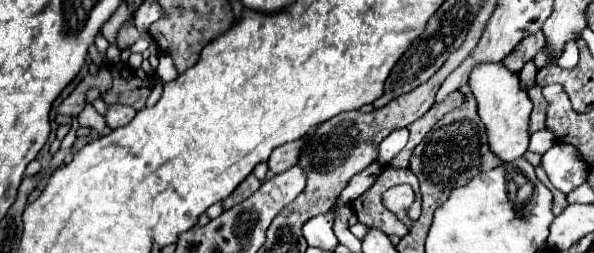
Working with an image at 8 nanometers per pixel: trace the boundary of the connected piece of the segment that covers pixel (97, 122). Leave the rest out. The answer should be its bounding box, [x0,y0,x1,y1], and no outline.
[78,103,106,131]

